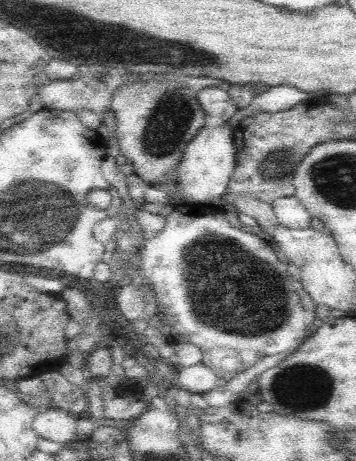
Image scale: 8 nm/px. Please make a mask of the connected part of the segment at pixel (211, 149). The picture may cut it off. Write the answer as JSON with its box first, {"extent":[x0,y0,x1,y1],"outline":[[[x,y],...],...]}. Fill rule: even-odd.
{"extent":[144,122,237,210],"outline":[[[219,122],[217,126],[215,124],[201,126],[199,132],[193,136],[186,146],[174,178],[174,182],[176,182],[174,189],[166,191],[155,187],[155,185],[149,185],[144,194],[145,200],[147,202],[175,204],[177,197],[182,197],[184,202],[181,202],[181,204],[185,204],[185,202],[187,204],[211,204],[210,210],[213,210],[213,206],[219,206],[236,164],[237,149],[236,145],[233,144],[233,132],[234,129],[231,130],[227,122],[225,124]]]}

